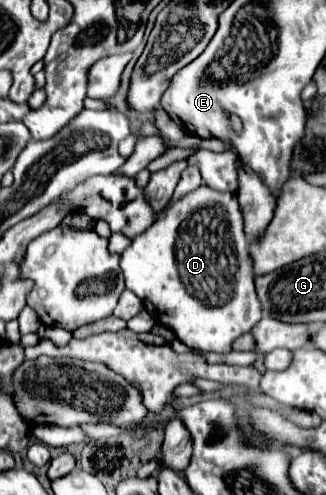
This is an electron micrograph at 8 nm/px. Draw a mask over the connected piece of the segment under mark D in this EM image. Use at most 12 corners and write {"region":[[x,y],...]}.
{"region":[[188,192],[120,258],[190,348],[262,318],[234,194]]}

